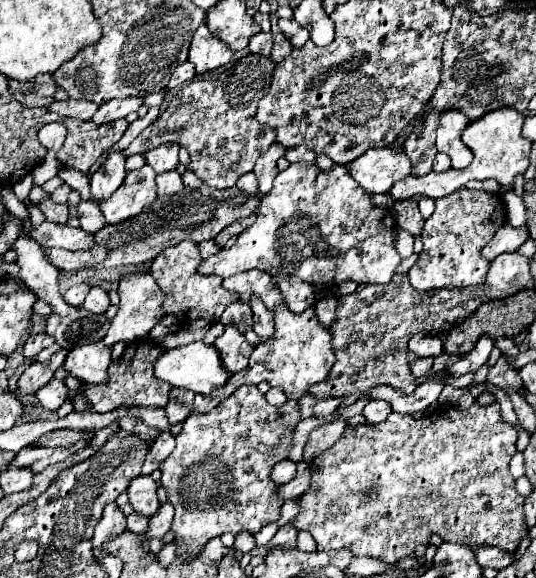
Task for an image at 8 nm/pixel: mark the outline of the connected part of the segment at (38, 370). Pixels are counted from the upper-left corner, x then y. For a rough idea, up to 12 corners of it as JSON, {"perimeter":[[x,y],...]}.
{"perimeter":[[60,348],[48,362],[30,364],[18,380],[16,396],[36,394],[62,366]]}

